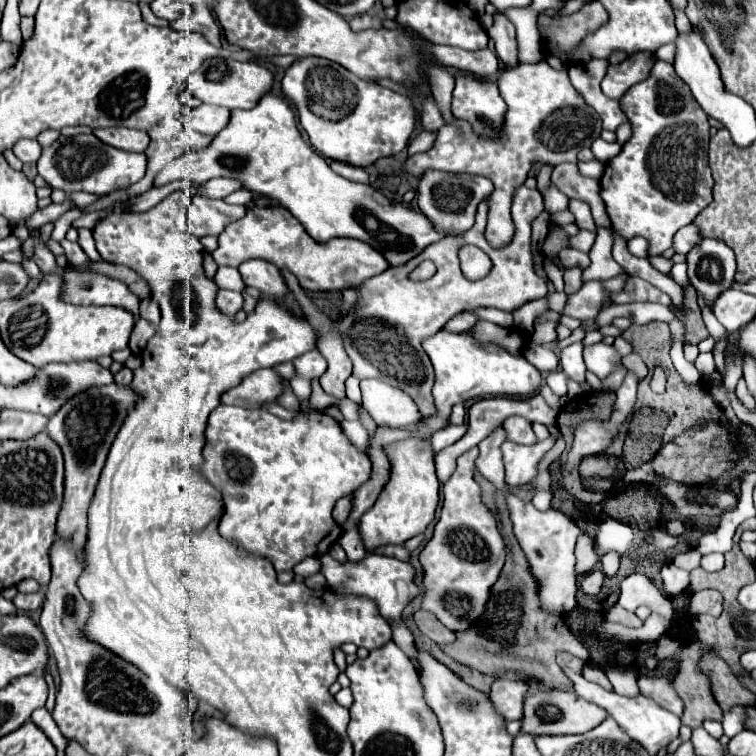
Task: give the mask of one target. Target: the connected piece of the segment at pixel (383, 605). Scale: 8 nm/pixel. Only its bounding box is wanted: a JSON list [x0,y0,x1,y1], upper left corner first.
[321,555,421,619]

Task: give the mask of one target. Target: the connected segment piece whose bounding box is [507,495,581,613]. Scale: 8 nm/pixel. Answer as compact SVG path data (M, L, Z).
M507 495L507 505L511 511L511 521L513 521L513 531L515 537L525 551L533 577L539 581L539 599L541 605L547 611L557 611L557 613L569 613L577 603L575 603L575 541L581 535L581 529L575 525L575 521L565 515L563 511L557 509L547 509L539 511L535 509L529 501L521 501L515 495Z

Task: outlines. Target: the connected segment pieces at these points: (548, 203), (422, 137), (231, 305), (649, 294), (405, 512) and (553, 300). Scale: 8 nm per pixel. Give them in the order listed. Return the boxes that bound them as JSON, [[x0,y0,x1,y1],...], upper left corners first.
[[543,183,569,213],[407,133,437,155],[217,289,243,317],[613,277,671,305],[359,439,439,553],[547,292,567,314]]

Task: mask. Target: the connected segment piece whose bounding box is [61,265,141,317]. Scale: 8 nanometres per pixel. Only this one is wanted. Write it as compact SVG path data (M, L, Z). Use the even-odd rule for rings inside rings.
M67 265L63 271L61 299L71 305L113 305L139 317L139 297L119 279L111 279L95 271L79 271Z

